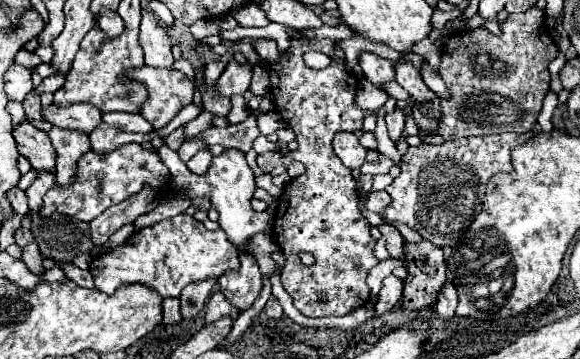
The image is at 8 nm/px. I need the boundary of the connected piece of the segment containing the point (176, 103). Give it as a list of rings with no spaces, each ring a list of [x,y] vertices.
[[[142,66],[142,68],[126,70],[126,74],[118,76],[118,80],[136,80],[136,78],[138,78],[138,82],[146,88],[146,92],[148,92],[148,98],[146,98],[146,102],[138,108],[138,112],[140,112],[156,130],[164,128],[164,126],[166,126],[186,104],[190,104],[192,98],[194,98],[194,82],[192,82],[186,74],[182,74],[182,72],[174,70],[174,68]]]

